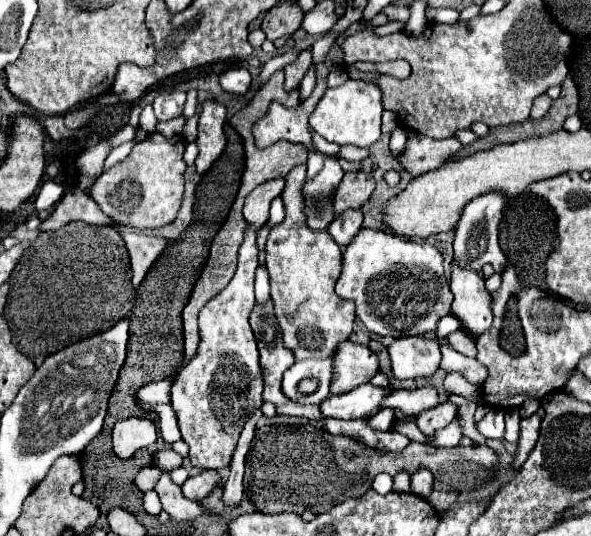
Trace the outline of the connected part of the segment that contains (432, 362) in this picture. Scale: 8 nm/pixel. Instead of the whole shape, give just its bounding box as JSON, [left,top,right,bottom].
[388,337,438,379]

